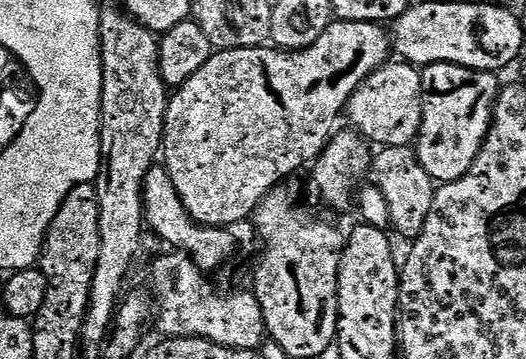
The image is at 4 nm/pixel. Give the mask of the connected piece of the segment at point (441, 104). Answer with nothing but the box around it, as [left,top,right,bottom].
[416,62,500,185]

